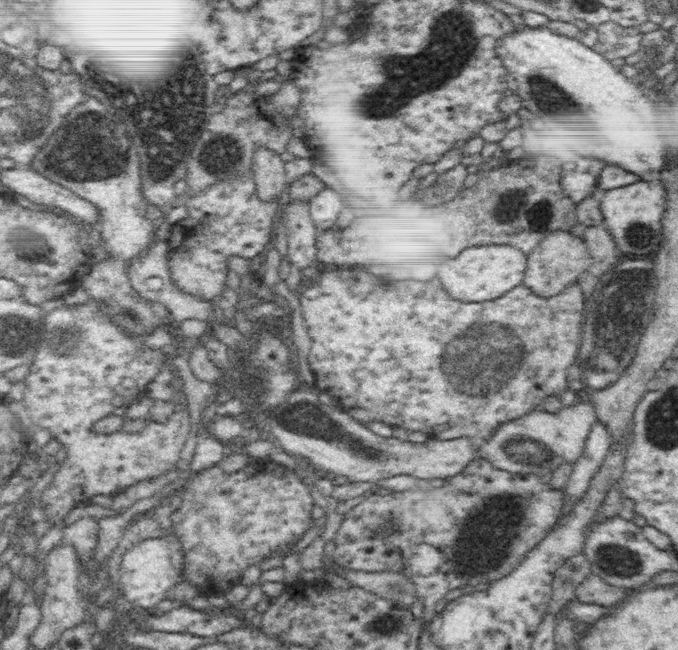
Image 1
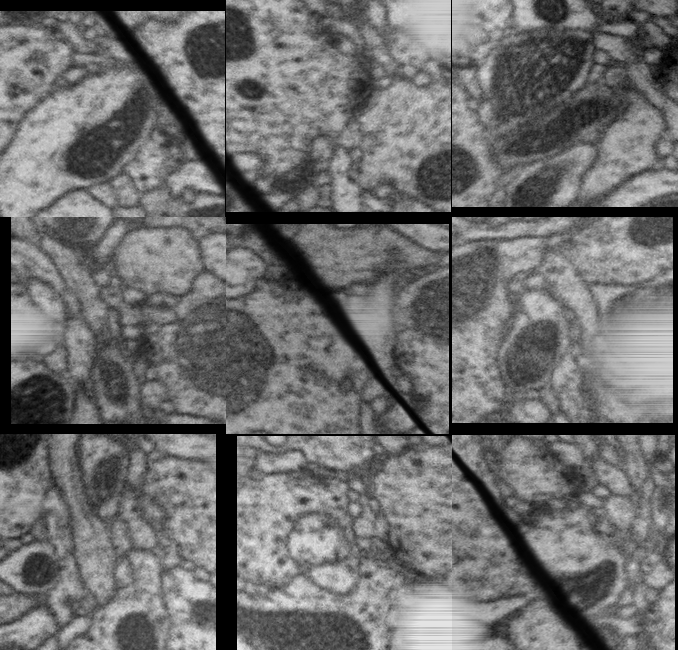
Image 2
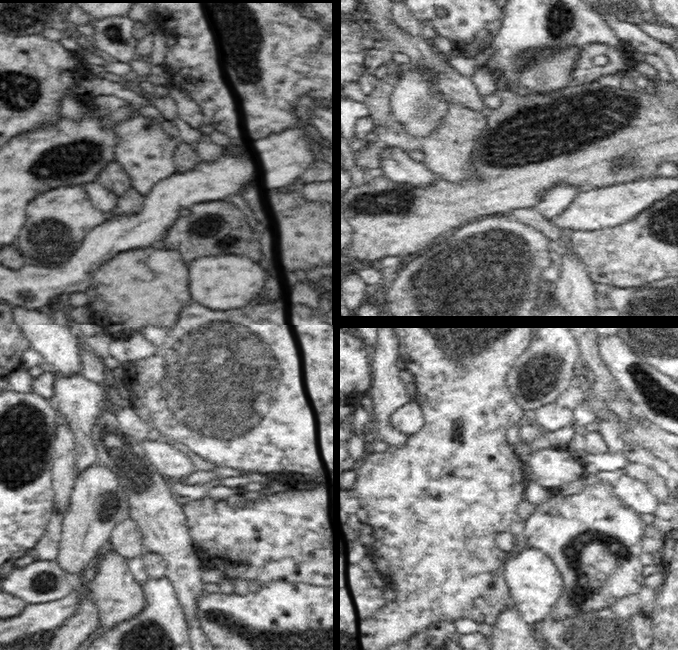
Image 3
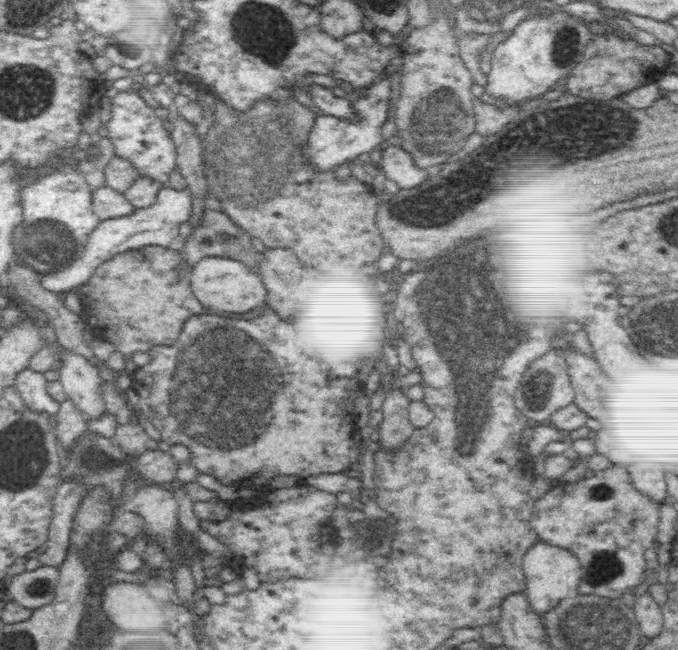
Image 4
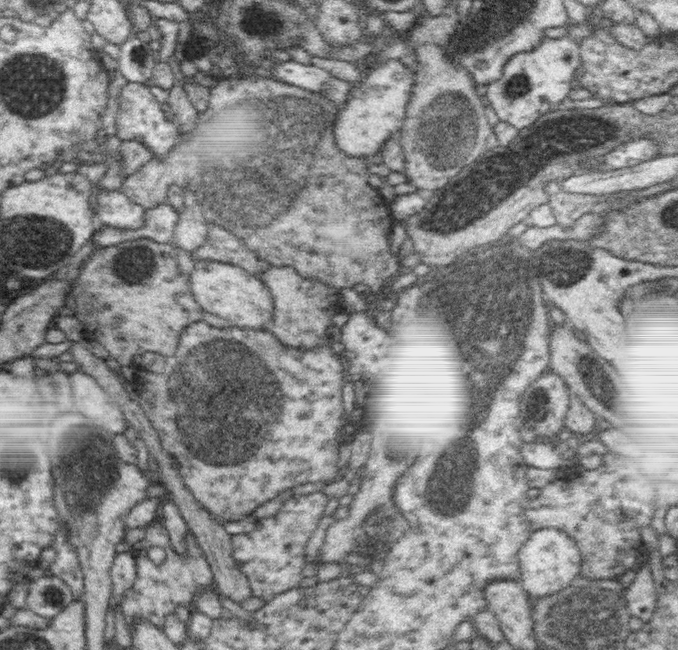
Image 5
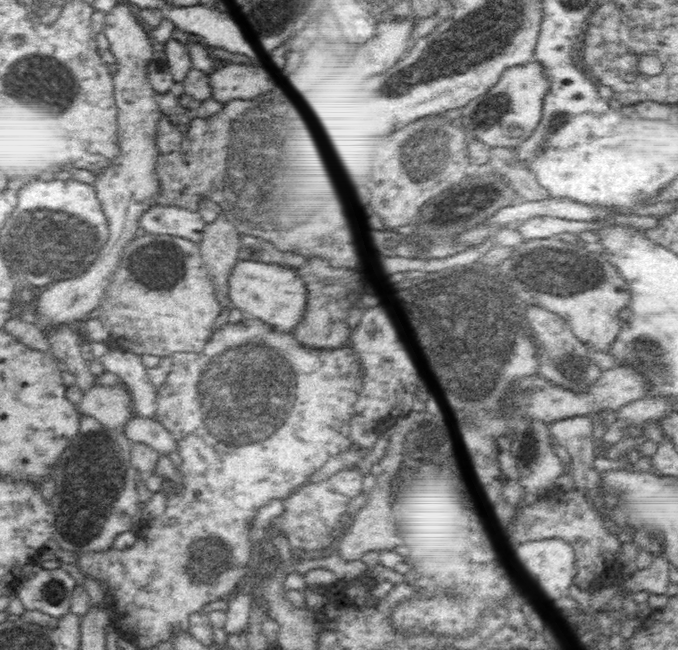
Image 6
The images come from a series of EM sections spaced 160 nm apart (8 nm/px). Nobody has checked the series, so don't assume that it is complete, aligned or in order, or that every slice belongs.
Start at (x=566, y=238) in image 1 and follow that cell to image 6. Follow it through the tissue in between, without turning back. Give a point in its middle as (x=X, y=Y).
(x=161, y=302)

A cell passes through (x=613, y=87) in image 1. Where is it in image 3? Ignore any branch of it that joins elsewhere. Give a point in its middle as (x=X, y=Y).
(x=70, y=153)

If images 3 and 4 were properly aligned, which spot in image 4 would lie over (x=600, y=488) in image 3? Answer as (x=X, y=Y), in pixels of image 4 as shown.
(x=605, y=484)

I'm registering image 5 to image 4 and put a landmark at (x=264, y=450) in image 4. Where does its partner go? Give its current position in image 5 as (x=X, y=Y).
(x=256, y=464)

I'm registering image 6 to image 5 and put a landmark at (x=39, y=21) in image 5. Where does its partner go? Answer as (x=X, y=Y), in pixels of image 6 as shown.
(x=46, y=22)

